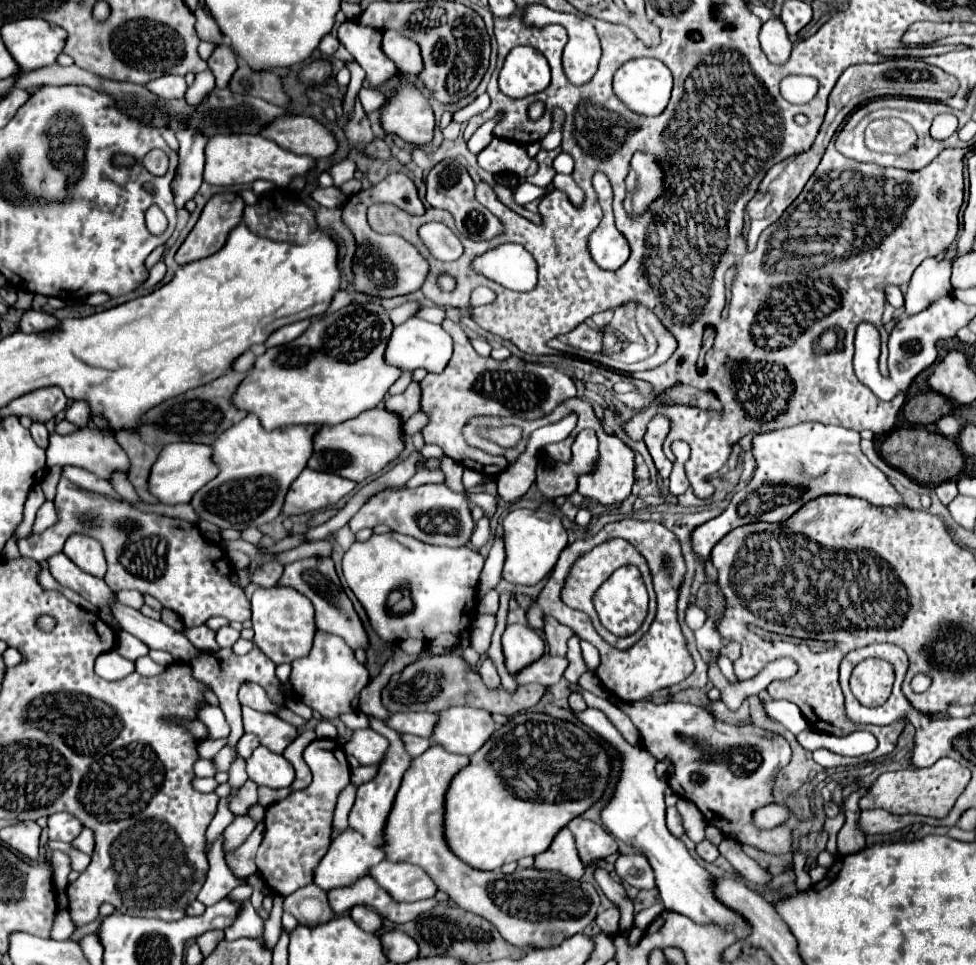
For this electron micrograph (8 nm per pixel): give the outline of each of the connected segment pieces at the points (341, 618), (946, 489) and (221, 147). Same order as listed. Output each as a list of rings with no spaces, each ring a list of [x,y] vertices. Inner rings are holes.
[[[305,557],[305,559],[299,559],[295,563],[289,563],[289,565],[285,565],[285,571],[283,571],[283,577],[279,579],[279,583],[293,587],[311,599],[311,603],[315,607],[317,629],[343,637],[345,643],[353,649],[367,645],[367,633],[365,633],[349,597],[345,595],[341,583],[339,583],[339,577],[335,573],[331,557]]]
[[[947,481],[947,483],[941,483],[935,487],[935,493],[939,497],[939,501],[943,505],[949,505],[955,497],[957,497],[957,483],[955,481]]]
[[[217,133],[209,137],[205,147],[205,171],[203,181],[211,185],[231,187],[231,185],[251,185],[257,179],[273,181],[277,187],[287,187],[293,175],[305,175],[315,161],[307,155],[295,155],[281,149],[277,143],[263,139],[261,135],[249,133]]]

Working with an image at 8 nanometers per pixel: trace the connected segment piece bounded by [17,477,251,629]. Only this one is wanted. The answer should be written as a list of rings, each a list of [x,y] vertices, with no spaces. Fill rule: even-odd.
[[[61,477],[59,485],[57,485],[57,495],[55,495],[55,509],[59,515],[59,521],[45,529],[43,533],[31,535],[27,539],[19,539],[17,547],[19,553],[25,557],[31,557],[35,561],[47,561],[47,557],[53,557],[57,553],[61,553],[61,547],[65,543],[65,539],[73,533],[83,533],[89,535],[93,539],[97,539],[103,545],[105,551],[105,559],[107,559],[107,573],[105,573],[105,581],[111,587],[113,593],[123,591],[123,589],[137,589],[143,595],[151,595],[155,597],[163,607],[175,611],[185,627],[199,627],[203,625],[209,617],[221,615],[229,621],[239,621],[243,623],[245,619],[251,617],[251,605],[249,599],[245,597],[243,589],[237,587],[231,581],[231,573],[233,573],[233,565],[229,561],[229,557],[225,555],[223,547],[219,543],[209,543],[205,539],[205,535],[199,531],[197,525],[191,525],[187,521],[181,519],[173,519],[173,517],[163,517],[163,515],[155,515],[155,513],[141,513],[137,509],[133,509],[129,503],[125,501],[115,501],[107,495],[99,495],[99,493],[91,493],[85,491],[73,483],[69,483],[65,477]]]

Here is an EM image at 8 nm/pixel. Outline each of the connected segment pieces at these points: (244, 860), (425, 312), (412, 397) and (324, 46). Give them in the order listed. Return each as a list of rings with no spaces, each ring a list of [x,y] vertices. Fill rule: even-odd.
[[[259,823],[253,833],[247,837],[247,841],[235,849],[235,853],[231,853],[231,861],[227,861],[229,869],[233,869],[233,873],[255,873],[257,867],[255,867],[255,853],[257,853],[257,847],[263,839],[263,831],[265,831],[265,825]]]
[[[429,307],[429,309],[421,309],[419,313],[415,313],[415,317],[425,319],[425,321],[431,321],[431,323],[437,323],[437,321],[445,319],[445,311],[441,311],[437,307]]]
[[[411,381],[409,387],[399,393],[399,395],[393,395],[385,401],[385,409],[395,413],[401,421],[407,421],[413,413],[419,411],[419,397],[421,397],[421,391],[419,391],[419,383],[417,381]]]
[[[327,35],[327,37],[321,39],[321,43],[319,43],[317,49],[319,49],[321,53],[325,53],[325,55],[333,55],[333,53],[337,51],[337,47],[339,47],[337,37],[335,37],[335,35]]]

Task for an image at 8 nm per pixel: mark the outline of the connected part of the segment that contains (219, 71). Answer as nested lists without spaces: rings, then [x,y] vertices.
[[[221,43],[219,47],[215,47],[215,51],[207,59],[207,63],[215,75],[215,85],[221,89],[227,87],[227,81],[231,79],[231,75],[237,69],[237,55],[231,51],[231,47]]]

